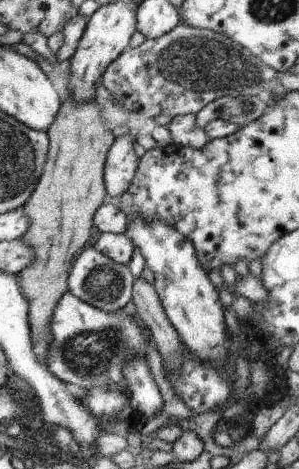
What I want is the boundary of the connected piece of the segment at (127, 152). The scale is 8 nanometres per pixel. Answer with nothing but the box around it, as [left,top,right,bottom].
[104,134,139,201]

